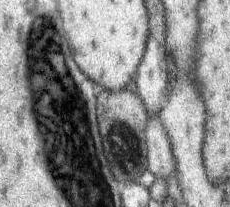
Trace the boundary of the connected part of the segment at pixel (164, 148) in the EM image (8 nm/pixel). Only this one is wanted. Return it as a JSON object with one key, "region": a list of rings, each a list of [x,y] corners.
{"region":[[[147,111],[147,119],[146,143],[148,143],[149,170],[156,179],[168,181],[168,177],[174,175],[174,169],[177,169],[170,142],[162,127],[160,115]]]}

